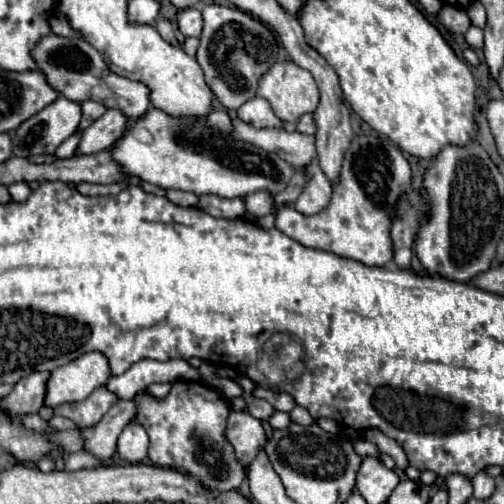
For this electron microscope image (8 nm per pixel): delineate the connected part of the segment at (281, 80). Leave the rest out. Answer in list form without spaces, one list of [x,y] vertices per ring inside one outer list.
[[[292,61],[276,63],[260,79],[258,95],[272,105],[272,111],[282,121],[296,123],[302,115],[314,113],[318,107],[318,87],[314,77]]]

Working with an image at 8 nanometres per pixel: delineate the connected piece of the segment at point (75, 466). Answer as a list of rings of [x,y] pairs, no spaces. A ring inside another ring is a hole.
[[[72,453],[72,455],[66,455],[64,457],[64,469],[66,471],[78,471],[78,469],[94,469],[94,467],[100,467],[100,461],[94,459],[92,455],[88,453]]]

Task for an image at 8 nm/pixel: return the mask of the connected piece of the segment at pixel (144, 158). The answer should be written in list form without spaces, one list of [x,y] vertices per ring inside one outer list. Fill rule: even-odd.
[[[148,109],[142,119],[116,143],[112,155],[122,171],[162,189],[192,191],[196,195],[240,197],[268,191],[272,197],[286,189],[294,169],[276,153],[266,153],[248,143],[230,141],[230,117],[214,109],[208,117],[170,117],[160,109]]]

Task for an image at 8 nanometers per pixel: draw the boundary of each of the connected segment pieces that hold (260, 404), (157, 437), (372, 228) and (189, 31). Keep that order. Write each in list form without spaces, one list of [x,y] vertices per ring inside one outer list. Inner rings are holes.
[[[248,397],[248,409],[246,411],[260,421],[268,421],[270,415],[274,415],[274,407],[270,407],[270,403],[266,403],[264,399],[256,399],[256,397]]]
[[[176,381],[166,395],[166,399],[154,399],[148,391],[140,391],[134,399],[136,415],[134,423],[142,425],[150,437],[148,457],[156,467],[170,467],[176,471],[186,471],[186,475],[194,475],[194,479],[202,479],[206,487],[214,487],[214,491],[232,491],[240,489],[246,481],[246,467],[234,459],[234,447],[226,443],[226,419],[230,415],[228,401],[210,385],[192,383],[192,381]],[[200,441],[208,447],[212,445],[222,453],[222,461],[228,467],[228,475],[214,477],[206,463],[196,461],[196,453],[200,449]]]
[[[356,135],[344,157],[342,179],[340,185],[334,187],[328,209],[306,217],[288,205],[276,215],[276,227],[306,247],[330,251],[346,259],[358,259],[360,263],[370,263],[370,267],[382,267],[394,257],[390,227],[396,215],[394,207],[398,205],[398,199],[406,195],[408,187],[410,165],[402,151],[388,139]]]
[[[196,7],[178,9],[176,23],[184,37],[200,37],[200,33],[202,33],[202,13]]]

